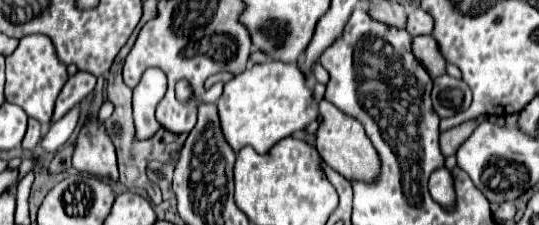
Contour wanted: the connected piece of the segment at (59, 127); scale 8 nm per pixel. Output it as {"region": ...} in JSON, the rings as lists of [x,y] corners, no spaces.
{"region":[[[75,106],[61,120],[57,120],[57,122],[51,124],[49,132],[41,140],[41,148],[45,152],[57,152],[69,140],[69,136],[73,134],[77,122],[79,122],[79,106]]]}

